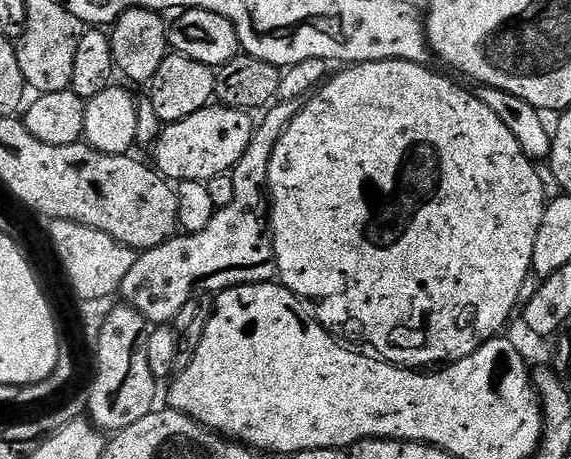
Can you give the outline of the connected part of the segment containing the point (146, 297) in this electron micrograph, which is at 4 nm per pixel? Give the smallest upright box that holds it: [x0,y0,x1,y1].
[119,99,301,326]

